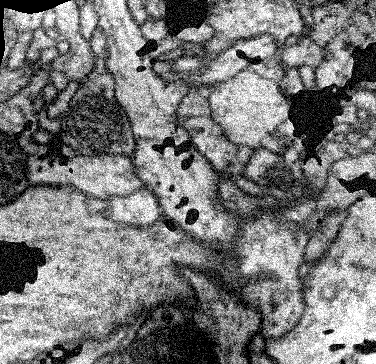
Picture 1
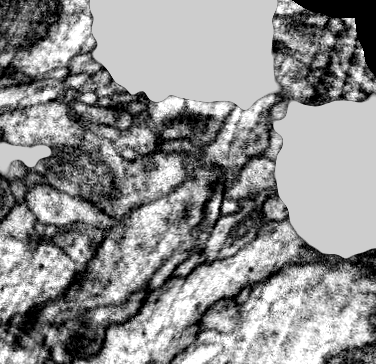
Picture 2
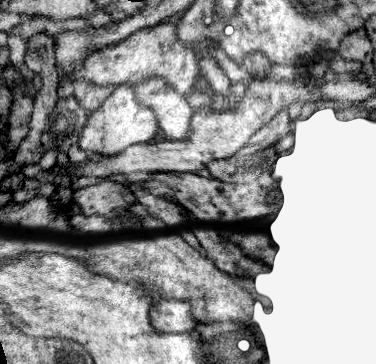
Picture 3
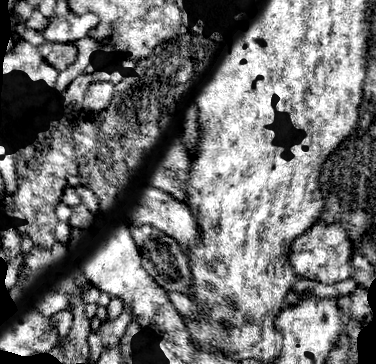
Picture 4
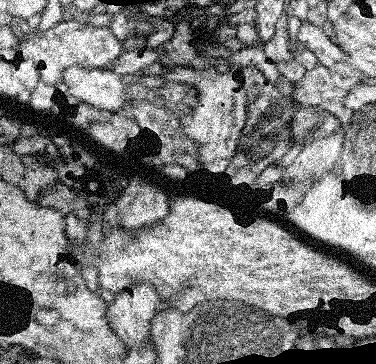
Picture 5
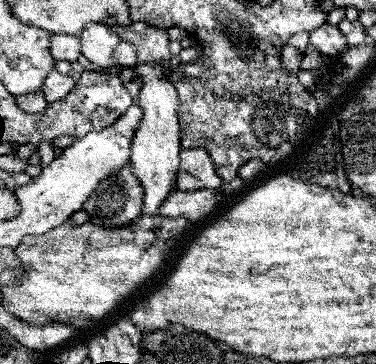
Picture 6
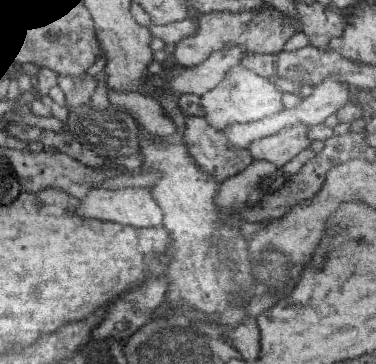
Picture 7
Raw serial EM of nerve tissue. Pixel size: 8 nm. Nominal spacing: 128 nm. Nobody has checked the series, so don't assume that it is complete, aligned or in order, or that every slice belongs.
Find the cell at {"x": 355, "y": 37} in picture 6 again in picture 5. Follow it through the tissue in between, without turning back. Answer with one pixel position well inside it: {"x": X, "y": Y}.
{"x": 314, "y": 39}

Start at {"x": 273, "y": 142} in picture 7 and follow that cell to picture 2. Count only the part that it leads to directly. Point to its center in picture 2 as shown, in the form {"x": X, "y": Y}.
{"x": 261, "y": 175}

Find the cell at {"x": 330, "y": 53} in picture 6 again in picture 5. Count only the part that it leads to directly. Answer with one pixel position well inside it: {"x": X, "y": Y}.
{"x": 278, "y": 48}

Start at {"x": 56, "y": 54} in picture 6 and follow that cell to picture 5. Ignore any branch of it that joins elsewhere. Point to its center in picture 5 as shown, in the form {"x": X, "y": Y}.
{"x": 43, "y": 98}

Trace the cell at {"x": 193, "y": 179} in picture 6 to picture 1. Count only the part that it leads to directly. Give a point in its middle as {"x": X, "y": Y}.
{"x": 228, "y": 159}

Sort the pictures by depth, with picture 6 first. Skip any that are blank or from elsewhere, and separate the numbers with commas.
6, 4, 5, 1, 7, 3, 2

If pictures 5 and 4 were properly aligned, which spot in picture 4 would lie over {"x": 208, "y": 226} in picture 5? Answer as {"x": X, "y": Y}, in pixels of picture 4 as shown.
{"x": 238, "y": 173}

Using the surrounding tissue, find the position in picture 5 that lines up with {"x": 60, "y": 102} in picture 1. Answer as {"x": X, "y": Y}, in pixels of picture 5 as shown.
{"x": 303, "y": 97}

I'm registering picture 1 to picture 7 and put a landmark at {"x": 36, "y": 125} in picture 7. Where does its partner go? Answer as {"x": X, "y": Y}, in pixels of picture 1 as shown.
{"x": 40, "y": 121}

